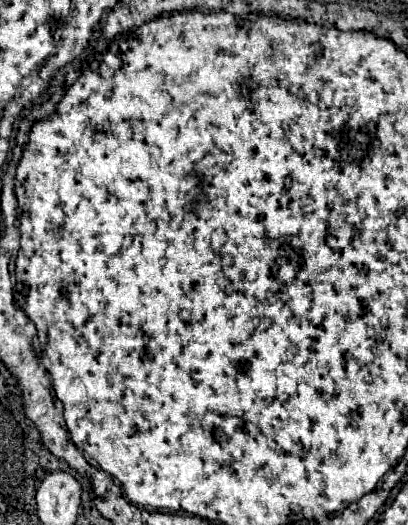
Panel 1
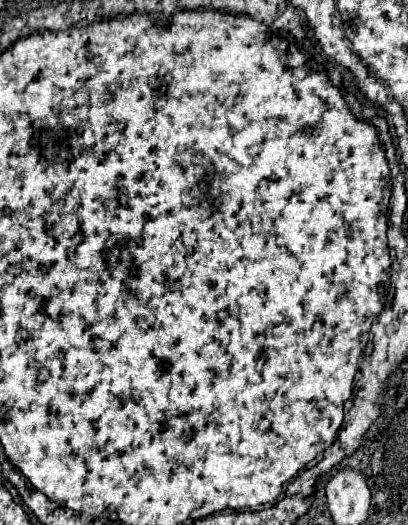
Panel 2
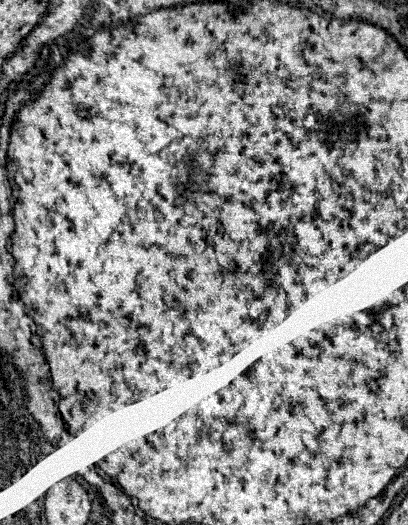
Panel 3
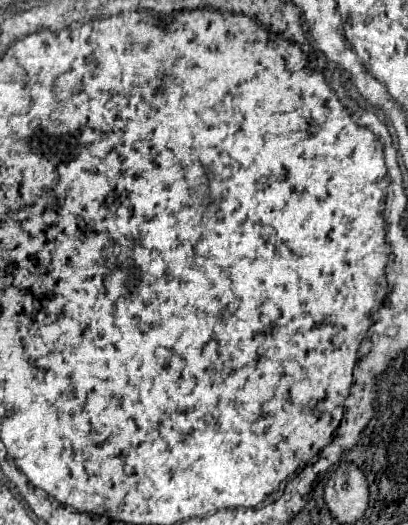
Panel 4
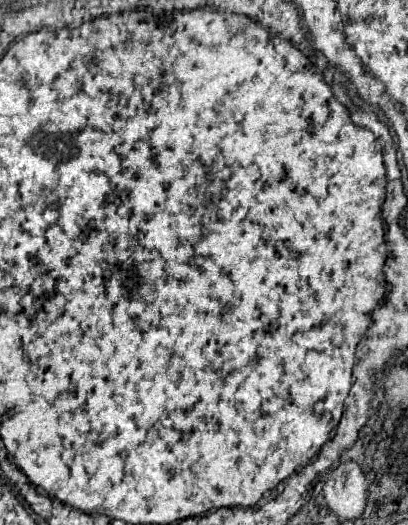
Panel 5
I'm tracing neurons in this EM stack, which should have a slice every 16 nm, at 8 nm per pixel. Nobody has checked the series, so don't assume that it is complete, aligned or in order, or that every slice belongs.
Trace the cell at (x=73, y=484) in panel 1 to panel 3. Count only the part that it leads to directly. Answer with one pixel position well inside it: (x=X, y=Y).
(x=67, y=507)

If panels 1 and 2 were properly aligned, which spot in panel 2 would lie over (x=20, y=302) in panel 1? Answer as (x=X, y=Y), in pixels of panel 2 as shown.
(x=387, y=302)

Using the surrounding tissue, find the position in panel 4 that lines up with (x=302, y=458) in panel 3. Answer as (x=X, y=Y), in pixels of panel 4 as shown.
(x=110, y=450)

